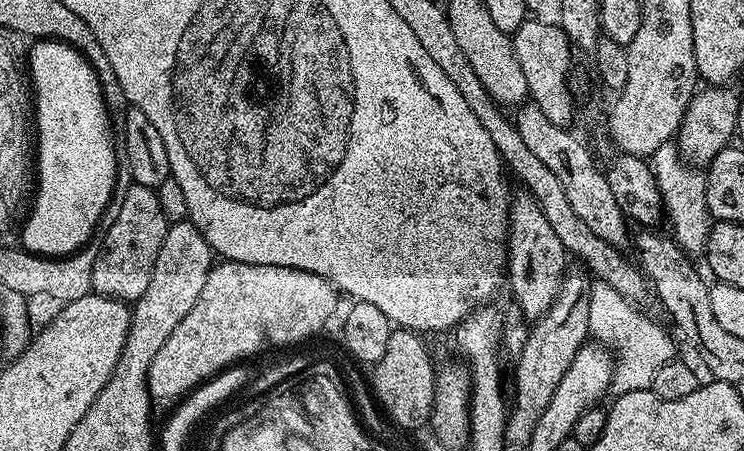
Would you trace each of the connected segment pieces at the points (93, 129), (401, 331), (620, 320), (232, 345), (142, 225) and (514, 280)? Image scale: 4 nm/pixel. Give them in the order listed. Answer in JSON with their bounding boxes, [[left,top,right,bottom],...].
[[22,40,117,258],[371,327,437,429],[588,279,677,394],[148,260,338,402],[92,183,169,302],[506,191,570,322]]

